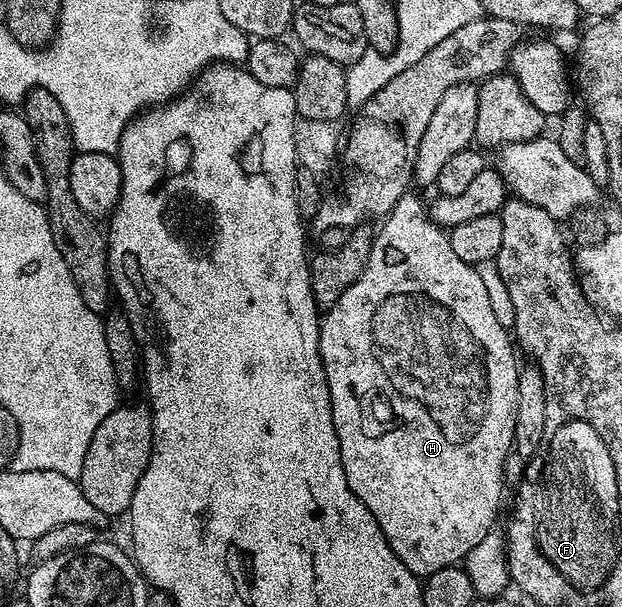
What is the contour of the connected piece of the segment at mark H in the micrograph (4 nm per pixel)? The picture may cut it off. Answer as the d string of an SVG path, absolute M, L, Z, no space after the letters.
M414 192L404 194L401 200L397 200L397 204L392 208L390 214L382 219L383 227L377 230L374 235L375 243L369 252L369 264L365 264L365 272L361 272L361 276L349 288L345 288L341 300L337 300L337 304L326 307L325 313L322 315L319 324L319 351L321 352L321 360L323 361L323 371L325 372L325 380L329 388L329 400L331 401L331 411L333 412L333 428L337 432L337 440L339 441L339 451L341 452L341 464L345 468L345 480L349 480L349 488L357 496L357 500L361 500L361 504L365 504L365 508L369 508L369 512L375 514L377 524L381 528L381 532L387 537L389 548L393 548L393 552L397 552L397 556L401 560L401 564L405 564L405 568L409 568L409 572L413 572L417 576L426 576L437 572L446 566L458 566L469 556L469 552L473 552L473 548L477 548L477 544L481 544L481 540L485 540L496 529L495 517L499 514L499 501L503 498L503 486L505 487L505 475L503 466L507 463L507 457L511 451L513 444L513 428L517 424L517 384L519 383L519 372L521 362L515 359L517 355L517 346L513 341L512 335L503 327L501 319L495 315L495 306L491 303L491 294L487 291L487 282L478 274L476 267L472 263L460 260L457 252L453 252L453 244L451 243L448 231L444 227L436 225L431 218L430 213L425 209L425 202L418 198Z

